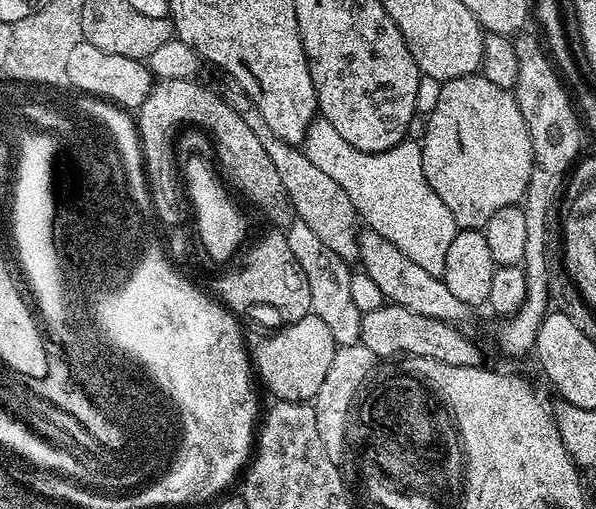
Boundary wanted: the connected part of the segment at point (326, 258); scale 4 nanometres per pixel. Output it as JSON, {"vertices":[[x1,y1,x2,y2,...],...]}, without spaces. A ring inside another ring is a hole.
{"vertices":[[296,219,286,225,287,241,289,250,293,250,293,258,301,262,301,270,305,270,305,279,309,282,309,298,311,299,311,312,329,326,329,334,333,334,335,343,338,346,349,346,359,343,361,332,361,318,363,313,357,310,349,291,352,269,348,261,337,258,329,246,323,245,317,234,305,226,305,222]]}

